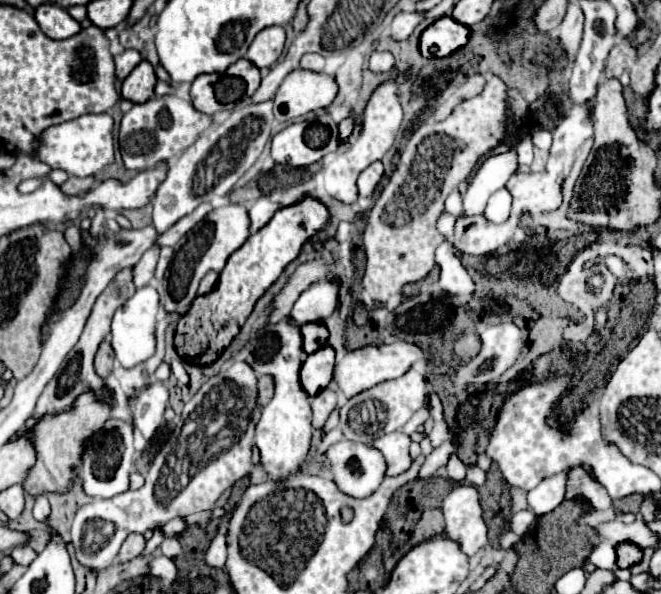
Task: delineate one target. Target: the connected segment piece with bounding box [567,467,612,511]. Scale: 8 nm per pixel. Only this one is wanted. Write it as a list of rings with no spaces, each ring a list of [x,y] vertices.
[[[581,467],[569,471],[567,497],[589,501],[593,511],[605,511],[612,507],[612,499],[605,493],[605,487],[601,483],[595,483]]]

